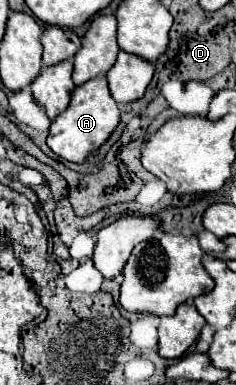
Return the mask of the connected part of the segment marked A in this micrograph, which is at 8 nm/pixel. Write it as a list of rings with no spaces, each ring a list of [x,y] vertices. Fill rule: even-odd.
[[[105,76],[93,78],[93,80],[81,84],[81,86],[77,86],[73,90],[69,108],[63,114],[59,114],[59,118],[55,118],[53,124],[51,124],[51,128],[49,128],[47,146],[57,156],[61,156],[63,160],[81,164],[91,154],[95,154],[101,148],[101,144],[105,144],[109,140],[109,136],[113,134],[113,130],[117,128],[117,124],[121,120],[119,114],[121,114],[119,106],[117,106],[117,102],[109,94]]]

